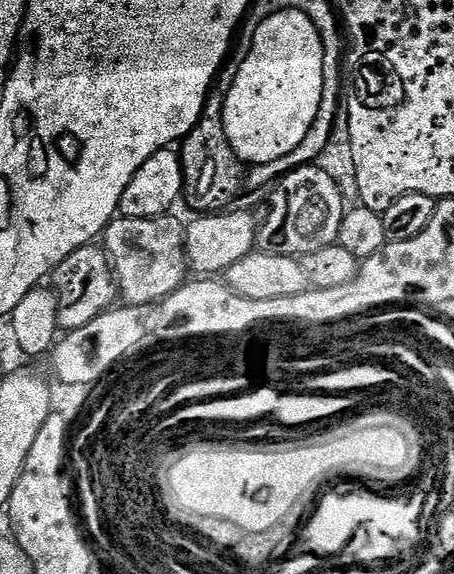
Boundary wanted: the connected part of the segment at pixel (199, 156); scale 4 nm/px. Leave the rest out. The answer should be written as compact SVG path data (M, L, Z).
M220 81L213 82L211 90L208 91L208 99L204 101L204 111L198 124L185 136L179 147L178 153L184 173L182 195L184 206L192 206L192 198L228 198L228 205L225 202L220 202L220 212L224 212L235 207L240 202L240 198L246 197L247 194L256 194L260 189L271 187L272 184L268 178L276 182L272 174L277 174L281 179L284 175L280 173L280 170L283 170L285 174L291 171L288 166L297 170L299 167L296 162L300 162L303 166L315 163L319 154L332 140L336 111L342 106L341 91L328 94L328 90L324 86L322 88L322 104L318 108L320 122L314 120L313 126L316 130L310 128L312 134L306 132L306 140L302 140L304 146L298 144L298 148L294 148L294 152L282 156L282 160L274 160L270 164L262 164L261 166L250 166L236 155L234 148L230 148L230 140L226 136L226 128L224 127L225 93L226 88Z

